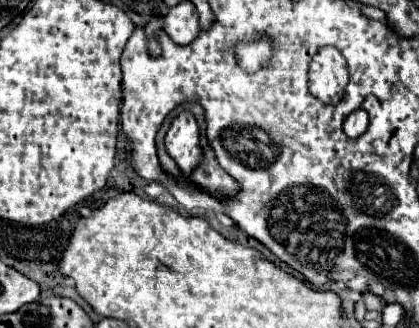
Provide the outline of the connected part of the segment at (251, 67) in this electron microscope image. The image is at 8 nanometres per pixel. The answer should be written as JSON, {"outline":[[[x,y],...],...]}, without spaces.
{"outline":[[[258,39],[254,43],[248,43],[248,45],[238,45],[236,47],[236,61],[238,65],[244,69],[244,71],[258,71],[262,69],[268,59],[270,59],[270,41],[264,41],[264,39]]]}

